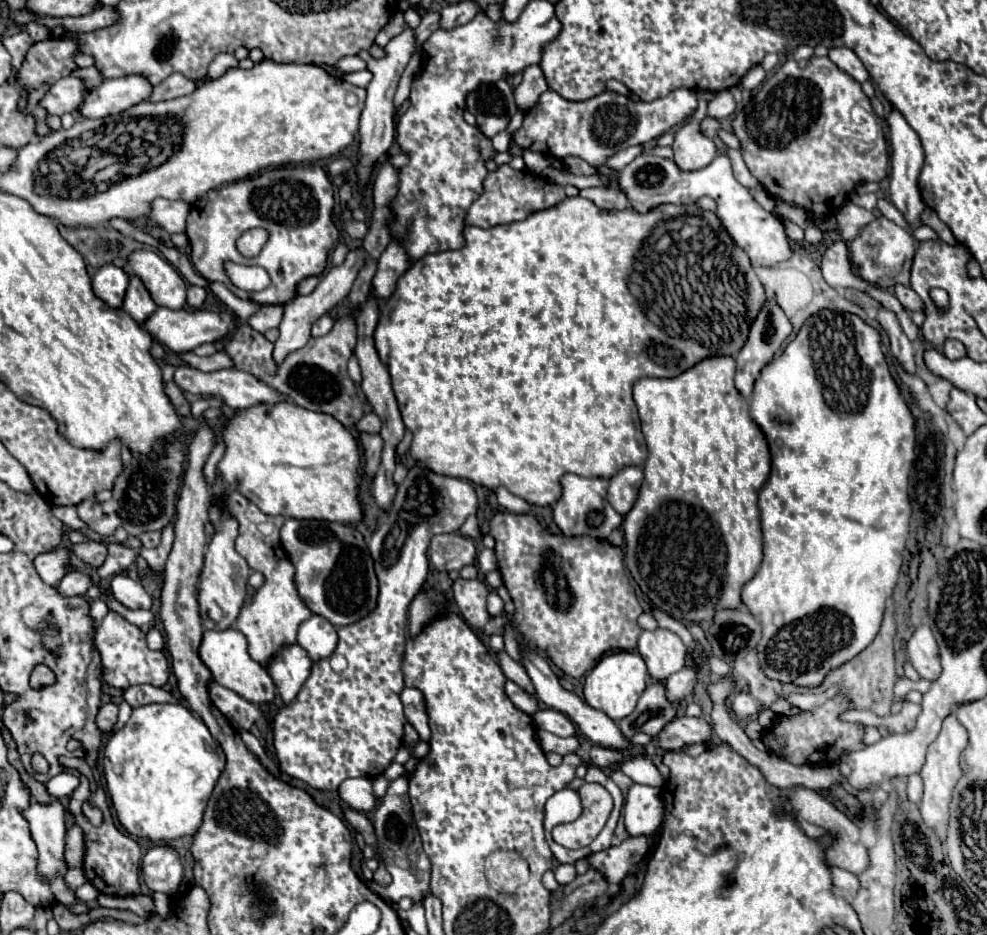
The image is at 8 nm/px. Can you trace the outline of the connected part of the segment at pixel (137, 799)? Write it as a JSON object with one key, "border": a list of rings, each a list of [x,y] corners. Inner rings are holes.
{"border":[[[151,703],[133,709],[127,725],[111,733],[103,749],[103,771],[119,823],[127,833],[163,843],[193,835],[225,767],[219,743],[185,705]]]}

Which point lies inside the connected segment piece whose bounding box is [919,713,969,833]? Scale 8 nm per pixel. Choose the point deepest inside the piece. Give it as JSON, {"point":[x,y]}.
{"point":[941,771]}

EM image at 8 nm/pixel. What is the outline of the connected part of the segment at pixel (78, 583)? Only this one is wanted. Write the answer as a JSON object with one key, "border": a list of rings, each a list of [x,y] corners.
{"border":[[[73,569],[57,583],[55,589],[63,597],[75,597],[75,595],[85,595],[89,585],[91,585],[91,579],[85,573],[79,573]]]}

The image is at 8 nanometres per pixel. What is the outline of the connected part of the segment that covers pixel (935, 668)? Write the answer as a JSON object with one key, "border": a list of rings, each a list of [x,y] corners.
{"border":[[[921,625],[913,633],[913,637],[907,643],[907,655],[921,679],[927,679],[931,683],[939,679],[939,675],[941,675],[939,647],[927,625]]]}

